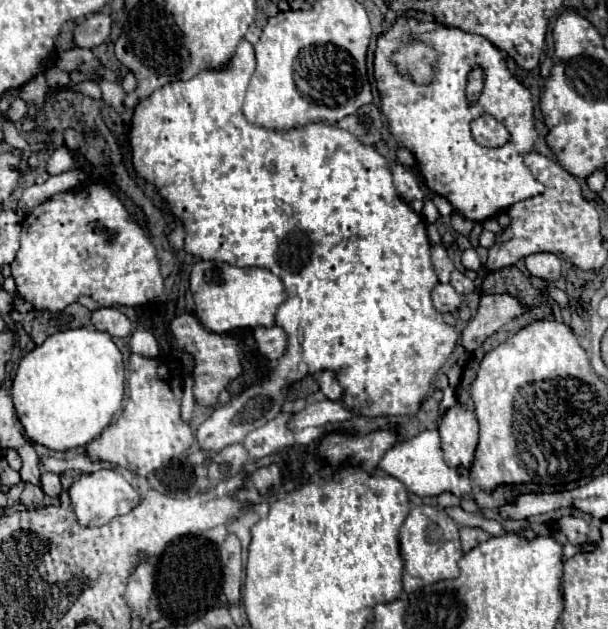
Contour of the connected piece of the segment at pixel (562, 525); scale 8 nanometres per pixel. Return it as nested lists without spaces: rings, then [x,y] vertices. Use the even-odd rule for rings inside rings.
[[[563,516],[557,520],[557,528],[567,536],[571,544],[585,544],[589,524],[579,516]]]

